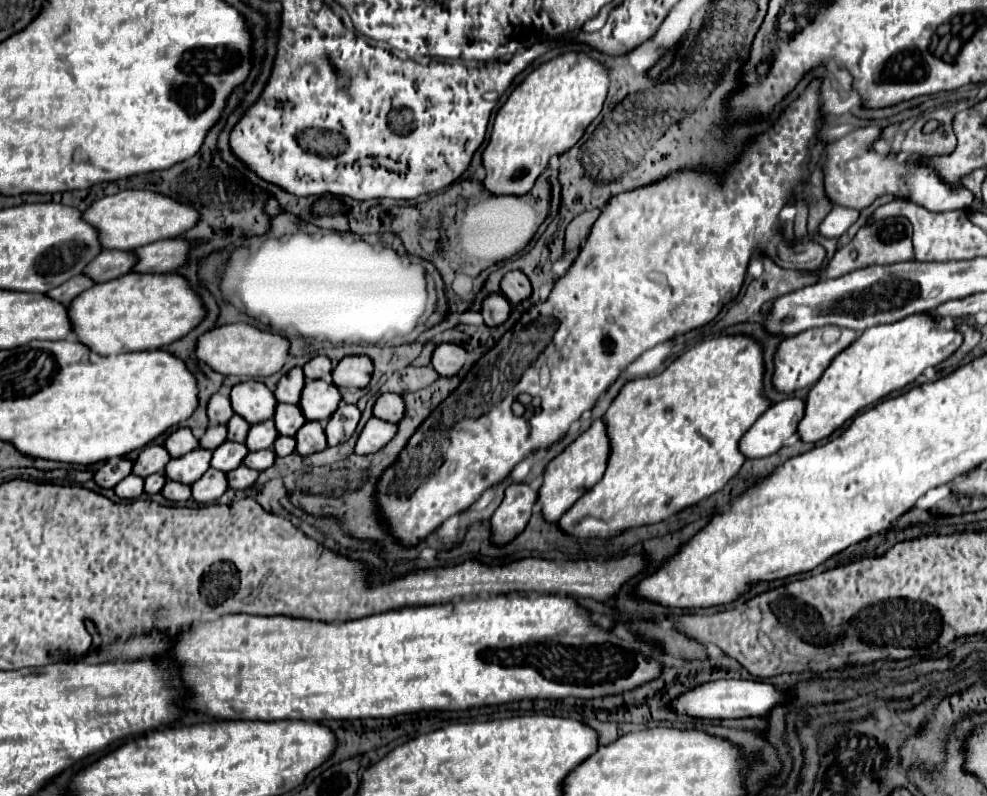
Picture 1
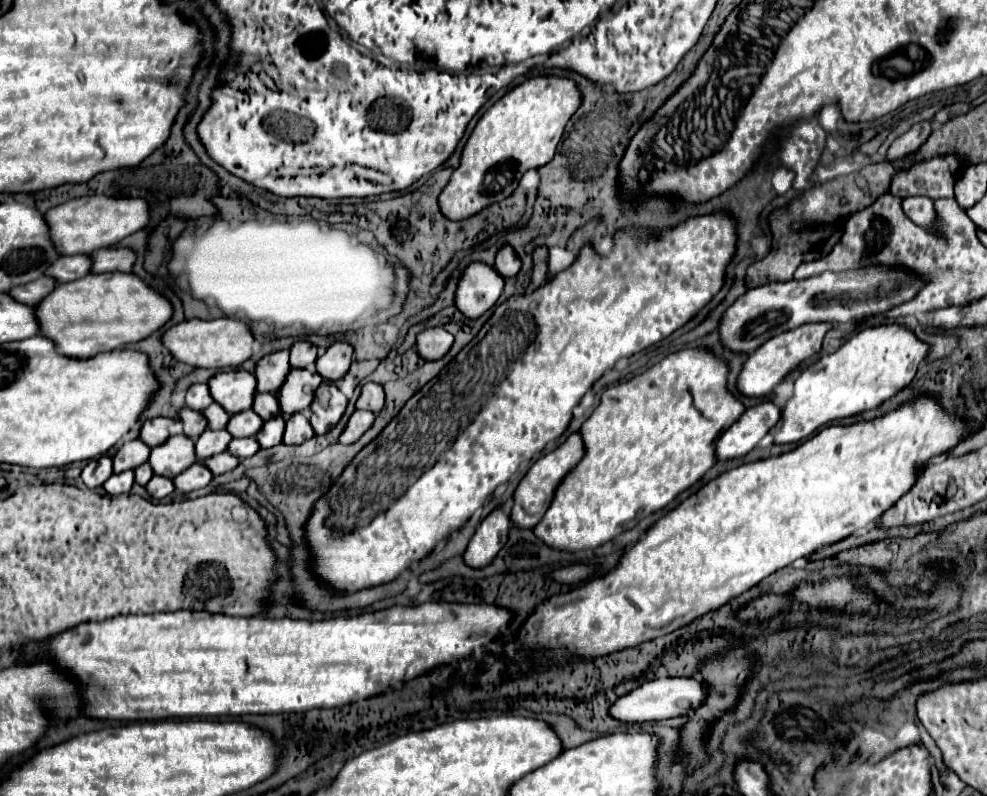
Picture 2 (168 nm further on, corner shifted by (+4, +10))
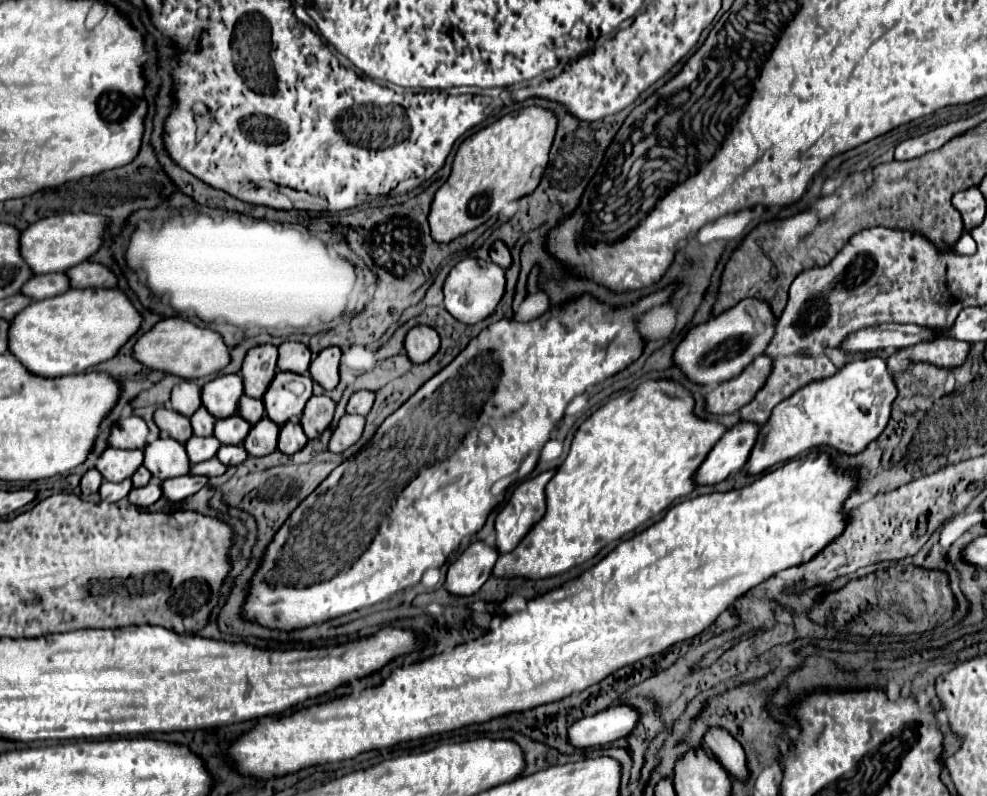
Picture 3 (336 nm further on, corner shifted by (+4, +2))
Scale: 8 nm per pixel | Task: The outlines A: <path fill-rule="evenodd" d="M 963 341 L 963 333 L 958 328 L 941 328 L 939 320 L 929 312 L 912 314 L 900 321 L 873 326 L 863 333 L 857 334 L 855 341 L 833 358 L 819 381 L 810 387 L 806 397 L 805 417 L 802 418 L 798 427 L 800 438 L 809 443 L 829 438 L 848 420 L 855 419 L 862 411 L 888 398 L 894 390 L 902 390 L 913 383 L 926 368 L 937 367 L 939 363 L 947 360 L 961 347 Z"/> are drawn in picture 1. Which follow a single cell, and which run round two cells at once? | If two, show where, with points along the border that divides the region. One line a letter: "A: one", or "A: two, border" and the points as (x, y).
A: one

